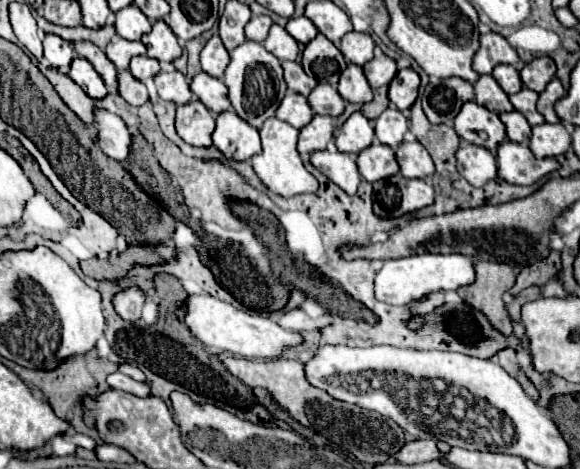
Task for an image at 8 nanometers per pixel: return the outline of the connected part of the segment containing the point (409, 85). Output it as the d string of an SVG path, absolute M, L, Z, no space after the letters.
M398 70L394 80L388 84L388 98L398 110L408 110L418 96L418 86L420 76L414 70Z

